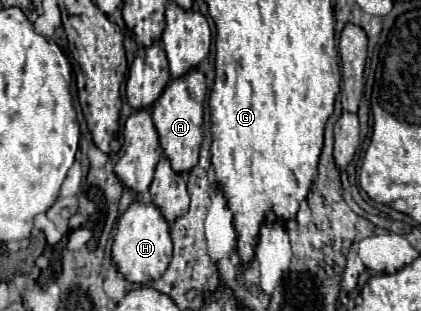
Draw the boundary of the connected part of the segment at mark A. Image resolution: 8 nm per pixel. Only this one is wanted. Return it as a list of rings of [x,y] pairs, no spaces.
[[[191,70],[183,78],[173,80],[161,98],[151,108],[151,118],[159,134],[163,154],[171,168],[179,174],[187,174],[199,160],[199,146],[203,140],[203,104],[205,104],[205,76],[199,70]]]

